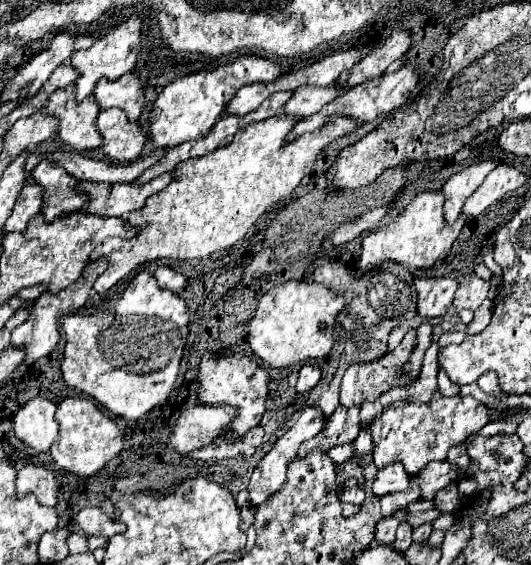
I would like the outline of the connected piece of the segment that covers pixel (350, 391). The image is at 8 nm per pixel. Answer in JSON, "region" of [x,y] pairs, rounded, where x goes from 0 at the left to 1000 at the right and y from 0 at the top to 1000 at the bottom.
{"region":[[[772,582],[765,589],[765,600],[757,600],[757,607],[742,621],[734,621],[723,632],[716,632],[712,642],[670,642],[670,646],[659,646],[655,657],[648,660],[648,671],[644,671],[644,681],[640,681],[640,717],[652,720],[652,724],[678,720],[689,710],[708,710],[719,696],[734,692],[742,681],[746,685],[761,685],[761,688],[776,685],[787,674],[791,660],[776,664],[776,660],[761,657],[761,646],[772,639],[772,628],[776,628],[780,614],[783,614],[783,582]]]}

